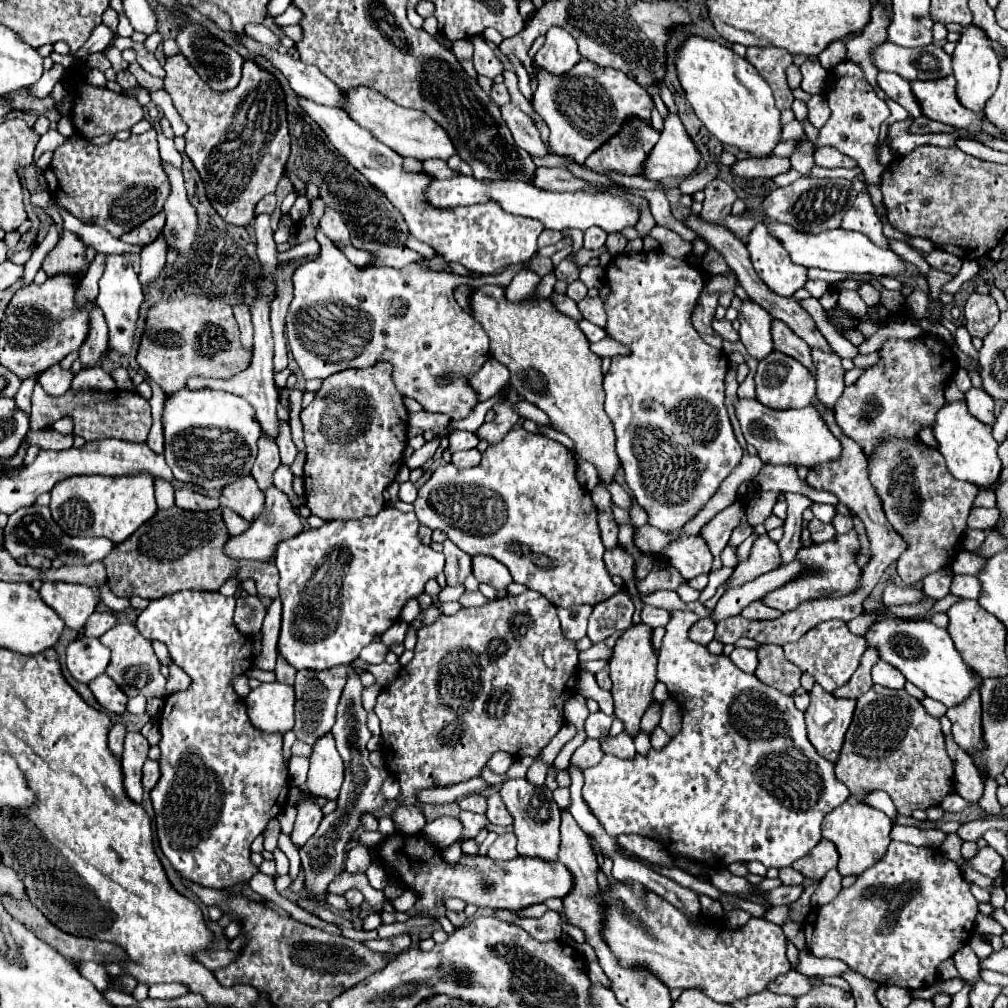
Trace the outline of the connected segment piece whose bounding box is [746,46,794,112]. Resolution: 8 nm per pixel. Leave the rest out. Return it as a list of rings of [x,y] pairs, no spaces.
[[[750,46],[746,52],[748,62],[760,72],[760,76],[768,82],[768,86],[774,92],[776,108],[788,110],[794,102],[792,90],[786,82],[786,68],[792,66],[792,56],[784,48],[760,48],[760,46]]]

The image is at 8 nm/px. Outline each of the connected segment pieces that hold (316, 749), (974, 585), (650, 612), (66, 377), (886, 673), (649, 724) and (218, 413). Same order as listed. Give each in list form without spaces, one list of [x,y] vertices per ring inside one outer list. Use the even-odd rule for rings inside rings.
[[[328,732],[320,736],[320,740],[316,740],[316,744],[312,746],[306,790],[314,796],[336,800],[340,794],[342,780],[344,780],[344,764],[336,750],[336,740]]]
[[[954,576],[950,592],[960,598],[978,598],[982,592],[982,582],[976,576]]]
[[[644,606],[642,610],[642,622],[648,624],[650,628],[658,628],[658,626],[666,626],[670,622],[672,614],[668,610],[662,608],[652,608],[652,606]]]
[[[56,364],[56,366],[48,368],[46,372],[42,372],[40,378],[38,378],[38,382],[40,382],[40,386],[44,388],[44,392],[48,396],[56,398],[56,396],[62,396],[62,394],[68,392],[70,382],[72,382],[72,376],[74,374],[70,370],[62,370],[60,364]]]
[[[878,662],[872,668],[872,680],[874,680],[874,684],[886,686],[886,688],[904,688],[904,684],[906,684],[906,678],[900,672],[896,672],[896,668],[892,668],[890,664],[884,664],[884,662]]]
[[[646,710],[644,716],[642,716],[642,722],[640,722],[640,728],[648,734],[652,734],[654,726],[658,726],[658,720],[660,720],[660,714],[656,710]]]
[[[184,386],[178,392],[164,398],[162,426],[164,426],[164,440],[166,440],[164,458],[178,482],[198,484],[204,490],[222,490],[228,484],[252,472],[252,464],[258,452],[256,440],[260,438],[260,424],[254,416],[254,408],[244,398],[222,390],[212,390],[212,388],[190,390],[188,386]]]

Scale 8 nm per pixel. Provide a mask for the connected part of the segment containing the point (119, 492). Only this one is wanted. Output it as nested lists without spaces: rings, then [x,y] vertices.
[[[76,476],[62,480],[50,490],[52,518],[68,536],[104,536],[124,542],[144,522],[148,522],[158,506],[154,498],[154,478],[140,476]]]

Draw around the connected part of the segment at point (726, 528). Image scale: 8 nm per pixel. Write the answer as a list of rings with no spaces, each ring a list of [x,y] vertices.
[[[736,500],[732,506],[728,506],[728,508],[722,510],[720,514],[716,514],[716,516],[700,530],[700,536],[706,540],[712,556],[714,556],[712,570],[722,566],[720,554],[722,554],[722,550],[726,548],[732,530],[734,530],[738,524],[742,524],[742,518],[746,516],[746,514],[744,514],[744,504],[742,504],[742,506],[740,506],[740,504],[742,504],[742,502]]]

